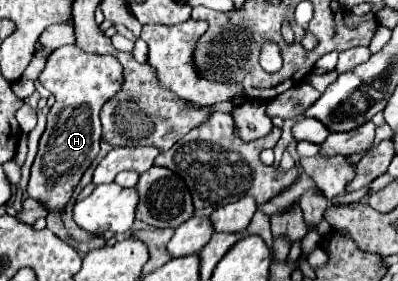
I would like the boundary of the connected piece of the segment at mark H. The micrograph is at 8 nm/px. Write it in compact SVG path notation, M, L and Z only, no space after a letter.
M64 45L48 57L38 81L56 97L56 103L48 113L48 127L32 165L28 195L42 203L48 213L62 215L84 171L100 151L100 111L122 89L122 65L114 55L92 55L74 45Z

